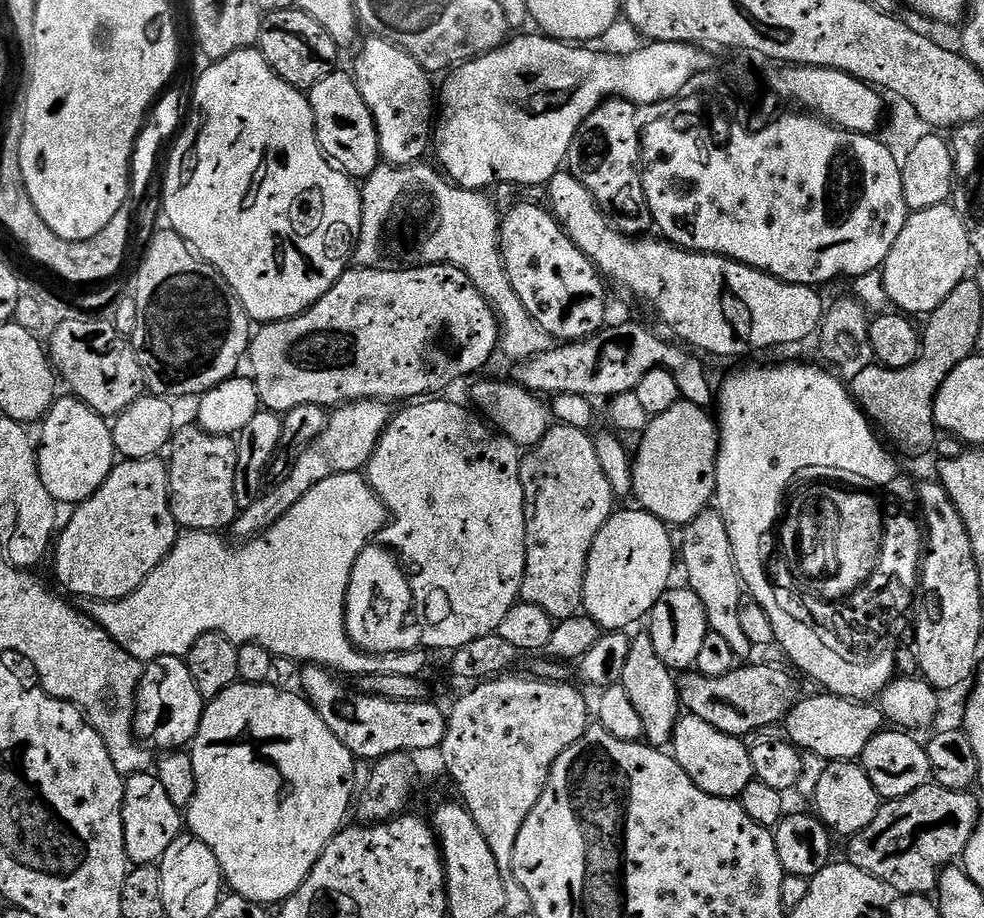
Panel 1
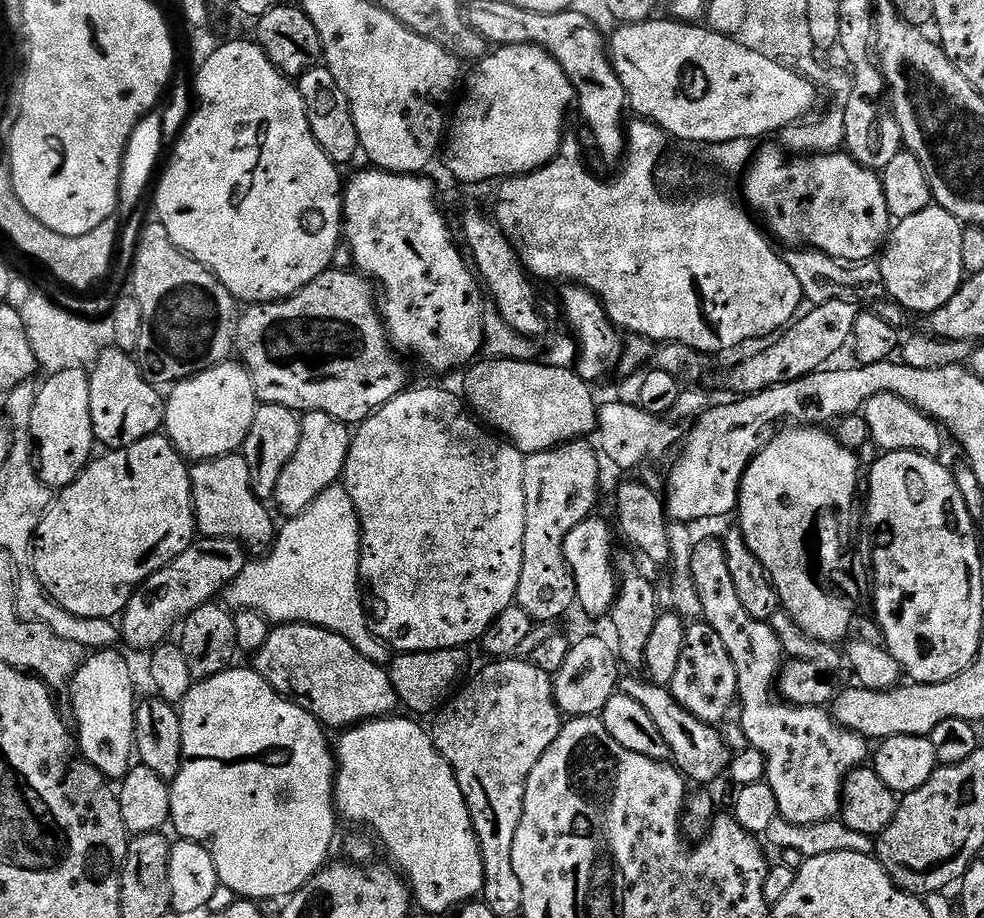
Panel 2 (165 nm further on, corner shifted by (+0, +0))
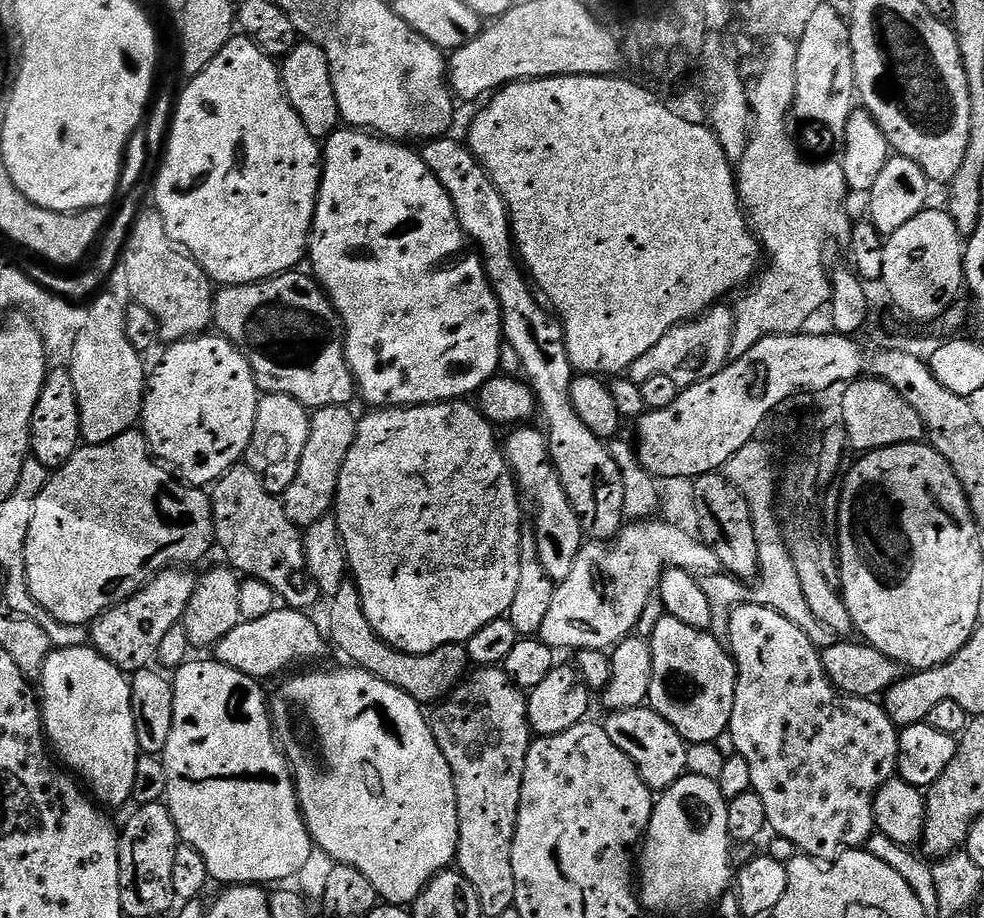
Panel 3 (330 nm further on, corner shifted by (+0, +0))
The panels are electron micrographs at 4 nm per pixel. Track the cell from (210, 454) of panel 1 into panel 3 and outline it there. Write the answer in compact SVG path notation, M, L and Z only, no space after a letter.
M247 463L236 464L221 480L211 485L210 495L212 512L216 515L215 543L229 560L225 561L237 573L266 582L266 586L274 589L277 597L287 607L312 610L312 607L322 599L322 593L313 580L311 572L308 571L308 555L304 553L304 536L301 529L297 528L294 522L290 522L290 518L286 518L283 503L277 497L271 496L266 486L262 486L258 474L254 474L254 470L249 468Z

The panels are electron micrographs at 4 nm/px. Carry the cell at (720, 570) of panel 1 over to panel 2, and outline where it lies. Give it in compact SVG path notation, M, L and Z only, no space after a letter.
M700 538L695 541L691 571L699 601L702 602L703 623L710 625L718 633L718 638L722 638L727 652L730 653L730 662L734 662L734 670L738 674L740 728L748 739L747 747L758 750L762 758L766 758L764 780L770 790L774 790L774 802L778 802L779 817L798 826L814 826L816 823L837 819L840 815L840 800L844 797L844 779L856 768L863 768L869 763L870 741L865 736L842 727L828 708L797 708L795 704L785 702L774 691L786 660L778 642L778 634L774 634L769 621L750 618L750 614L746 614L742 607L742 602L738 602L738 590L734 590L730 570L726 570L726 552L719 539Z

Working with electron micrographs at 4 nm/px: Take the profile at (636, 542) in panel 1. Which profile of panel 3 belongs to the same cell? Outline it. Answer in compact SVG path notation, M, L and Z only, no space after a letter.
M520 426L516 432L506 440L506 455L508 463L512 465L516 483L523 495L532 499L536 507L536 545L538 546L538 558L542 566L546 566L546 574L554 581L561 581L570 574L574 566L574 558L578 558L578 550L582 543L580 523L562 490L562 482L556 476L556 469L549 463L548 442L545 433L539 427L528 428Z

